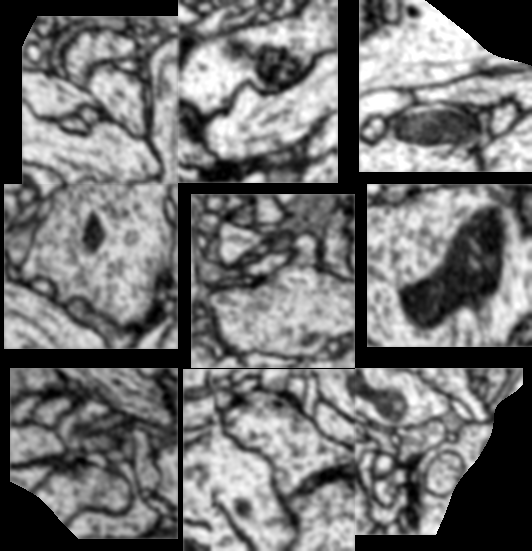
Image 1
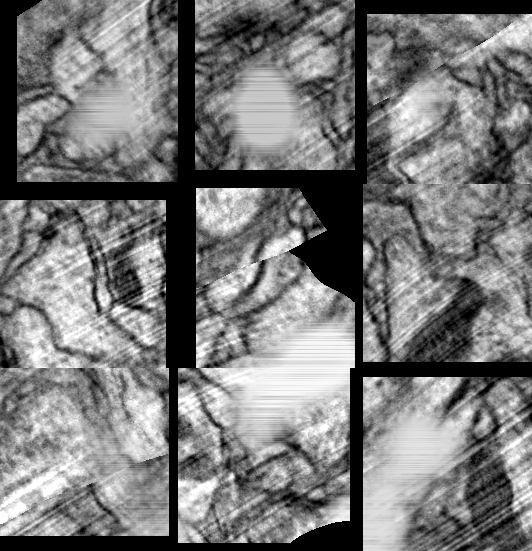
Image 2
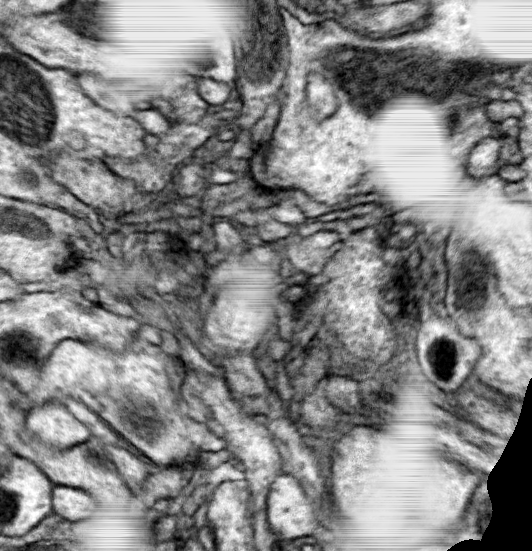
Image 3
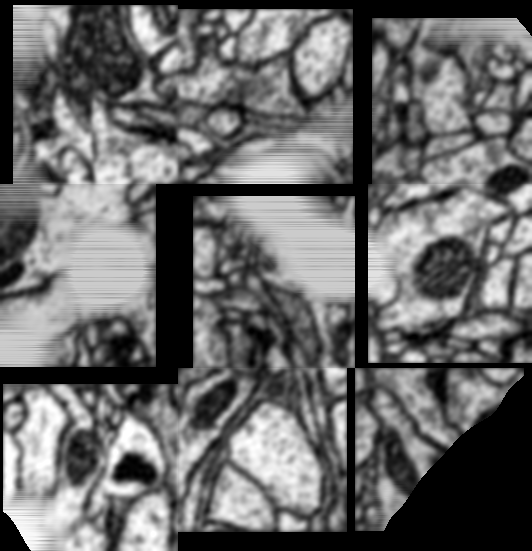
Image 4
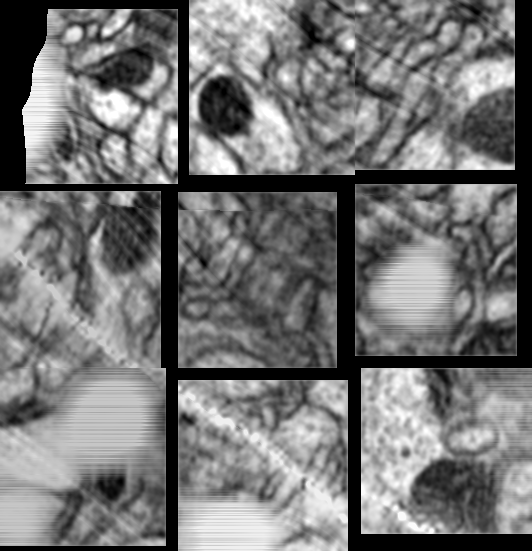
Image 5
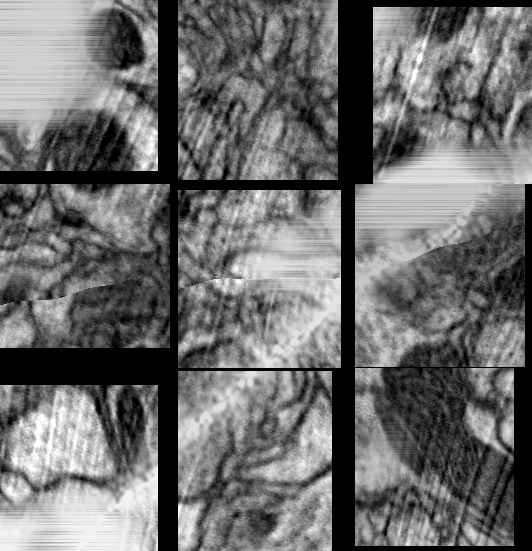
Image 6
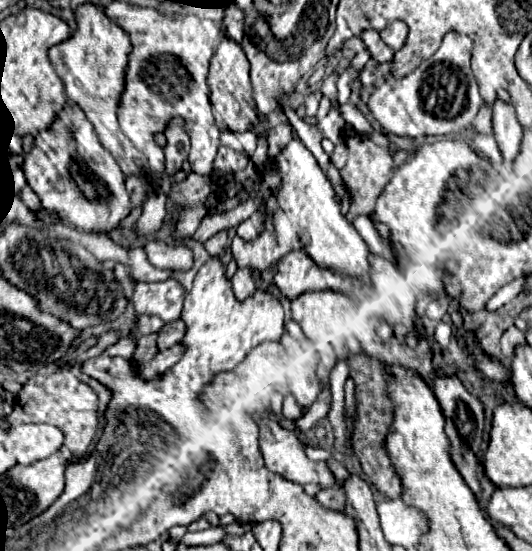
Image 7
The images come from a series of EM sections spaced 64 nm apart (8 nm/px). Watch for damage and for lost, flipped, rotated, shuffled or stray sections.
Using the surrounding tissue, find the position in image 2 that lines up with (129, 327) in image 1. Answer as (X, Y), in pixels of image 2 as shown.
(87, 530)

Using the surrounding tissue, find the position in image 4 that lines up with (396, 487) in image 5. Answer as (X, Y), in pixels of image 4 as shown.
(35, 264)

